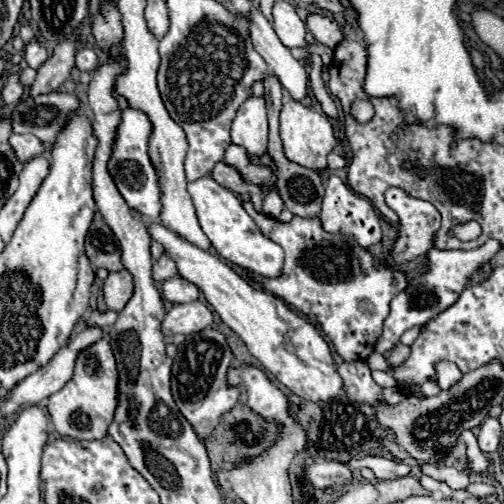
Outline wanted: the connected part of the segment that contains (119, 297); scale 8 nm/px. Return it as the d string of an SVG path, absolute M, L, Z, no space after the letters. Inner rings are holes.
M128 269L110 273L108 279L104 281L104 301L106 301L108 309L112 309L112 311L124 309L124 305L132 297L132 293L134 293L134 281L132 281L132 275L128 273Z

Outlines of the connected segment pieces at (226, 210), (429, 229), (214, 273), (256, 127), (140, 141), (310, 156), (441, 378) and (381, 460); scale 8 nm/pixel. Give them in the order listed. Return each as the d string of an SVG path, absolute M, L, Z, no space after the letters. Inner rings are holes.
M202 177L200 181L190 181L188 183L188 193L194 201L198 223L204 231L204 235L210 239L214 251L226 259L228 263L242 267L246 271L256 273L258 277L266 279L276 279L282 273L282 261L284 261L284 251L280 245L276 245L272 239L268 239L260 227L254 223L254 219L246 213L242 203L236 199L236 195L218 185L212 177Z
M398 187L388 189L386 203L400 217L400 233L398 233L398 239L392 247L392 251L390 251L392 261L398 265L398 263L406 263L406 261L416 259L418 255L426 255L434 247L436 233L440 231L440 213L436 211L436 207L424 199L416 199L412 195L408 195L404 189L398 189Z
M148 225L152 239L160 241L166 253L176 261L178 273L194 283L216 309L222 321L240 335L248 351L260 361L260 365L272 373L294 395L306 401L330 401L342 389L342 379L336 371L332 351L320 331L302 315L292 311L280 297L266 289L256 289L244 275L236 273L218 255L204 251L186 239L178 237L164 225Z
M250 97L232 121L232 143L246 149L248 157L260 159L268 145L268 119L264 99Z
M132 107L124 109L122 123L118 127L118 135L116 135L116 143L114 143L114 151L112 151L112 159L108 163L108 171L114 177L114 183L120 189L122 197L126 199L126 203L132 209L136 209L138 213L142 213L148 219L158 219L160 211L162 211L162 201L160 201L158 171L152 165L152 159L148 153L150 135L152 135L152 123L150 123L148 115L138 109L132 109Z
M286 101L280 111L280 139L284 143L284 155L290 161L296 161L302 167L324 171L328 167L326 157L336 147L336 137L332 123L328 117L318 109L308 109L306 105L300 105L298 101Z
M438 361L434 367L436 367L436 375L438 375L438 381L436 383L442 389L448 389L450 385L454 385L462 377L460 369L454 363L450 363L450 361Z
M370 455L364 458L354 458L347 462L352 470L360 470L362 467L370 468L378 480L395 479L410 473L410 467L401 461L388 459L378 455Z

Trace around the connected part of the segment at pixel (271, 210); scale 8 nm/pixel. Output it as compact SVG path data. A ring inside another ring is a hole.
M272 187L272 193L264 199L264 213L270 217L278 217L282 209L284 209L284 203L282 203L276 187Z

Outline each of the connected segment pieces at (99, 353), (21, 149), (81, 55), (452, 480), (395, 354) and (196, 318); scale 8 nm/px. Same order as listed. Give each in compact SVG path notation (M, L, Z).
M106 339L90 345L76 359L74 377L48 399L48 413L54 423L54 429L64 439L104 439L108 427L114 421L118 407L118 367L116 357Z
M14 133L12 137L10 137L10 141L12 141L12 147L16 149L16 155L20 157L20 161L30 161L32 157L38 157L38 155L42 155L44 153L44 143L36 137L36 135L30 135L30 133L24 133L24 135L18 135L18 133Z
M84 47L76 51L76 67L78 71L94 71L98 67L98 55L94 53L94 49Z
M424 464L420 466L420 469L423 474L446 482L452 490L465 490L470 484L469 478L453 467Z
M398 343L392 351L390 351L390 355L388 355L388 363L390 365L400 365L400 363L404 363L406 359L408 359L408 355L410 355L410 345L404 345L404 343Z
M192 301L186 305L174 305L166 317L164 317L164 335L172 337L176 333L198 333L204 327L210 327L214 323L214 315L210 307L202 301Z

